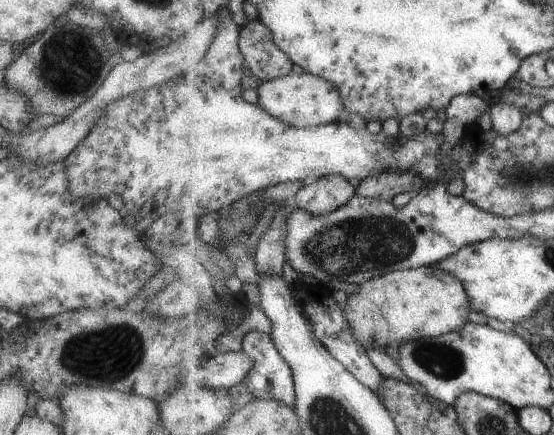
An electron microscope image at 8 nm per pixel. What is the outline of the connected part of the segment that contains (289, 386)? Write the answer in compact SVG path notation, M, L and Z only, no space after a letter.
M249 330L243 336L242 349L256 363L255 367L243 381L251 390L251 393L254 394L255 399L278 401L294 409L297 401L294 371L287 363L287 360L280 354L272 335L262 333L261 331Z

